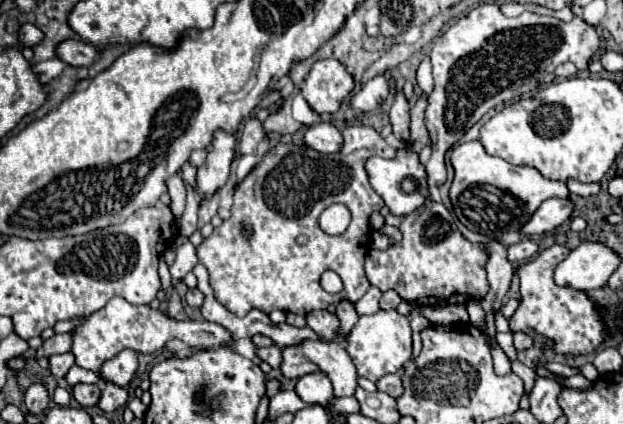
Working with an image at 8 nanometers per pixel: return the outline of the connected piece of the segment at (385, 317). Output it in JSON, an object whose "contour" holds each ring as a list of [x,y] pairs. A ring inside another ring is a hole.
{"contour":[[[382,309],[374,315],[360,317],[348,335],[346,351],[352,363],[356,363],[358,375],[370,381],[378,381],[388,373],[396,373],[412,357],[412,331],[408,317],[400,315],[398,311],[382,311]]]}

